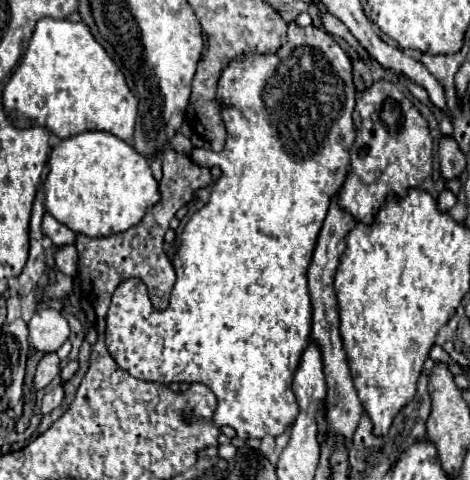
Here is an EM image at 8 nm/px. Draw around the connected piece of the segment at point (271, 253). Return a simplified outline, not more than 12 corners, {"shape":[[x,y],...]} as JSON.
{"shape":[[288,23],[224,69],[208,203],[106,345],[282,435],[306,271],[356,137],[352,59]]}

